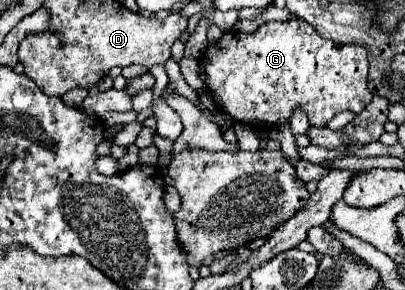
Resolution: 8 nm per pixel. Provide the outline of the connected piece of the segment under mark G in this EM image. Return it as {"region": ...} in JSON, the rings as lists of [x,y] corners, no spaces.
{"region":[[[301,18],[267,22],[253,34],[231,30],[219,42],[209,44],[201,62],[209,76],[209,94],[213,96],[217,108],[229,114],[235,122],[249,124],[251,128],[259,128],[263,132],[271,130],[279,122],[289,120],[291,110],[297,106],[307,112],[309,124],[325,126],[341,110],[351,110],[359,114],[373,98],[367,88],[367,50],[357,44],[335,44],[323,38],[311,24]]]}

